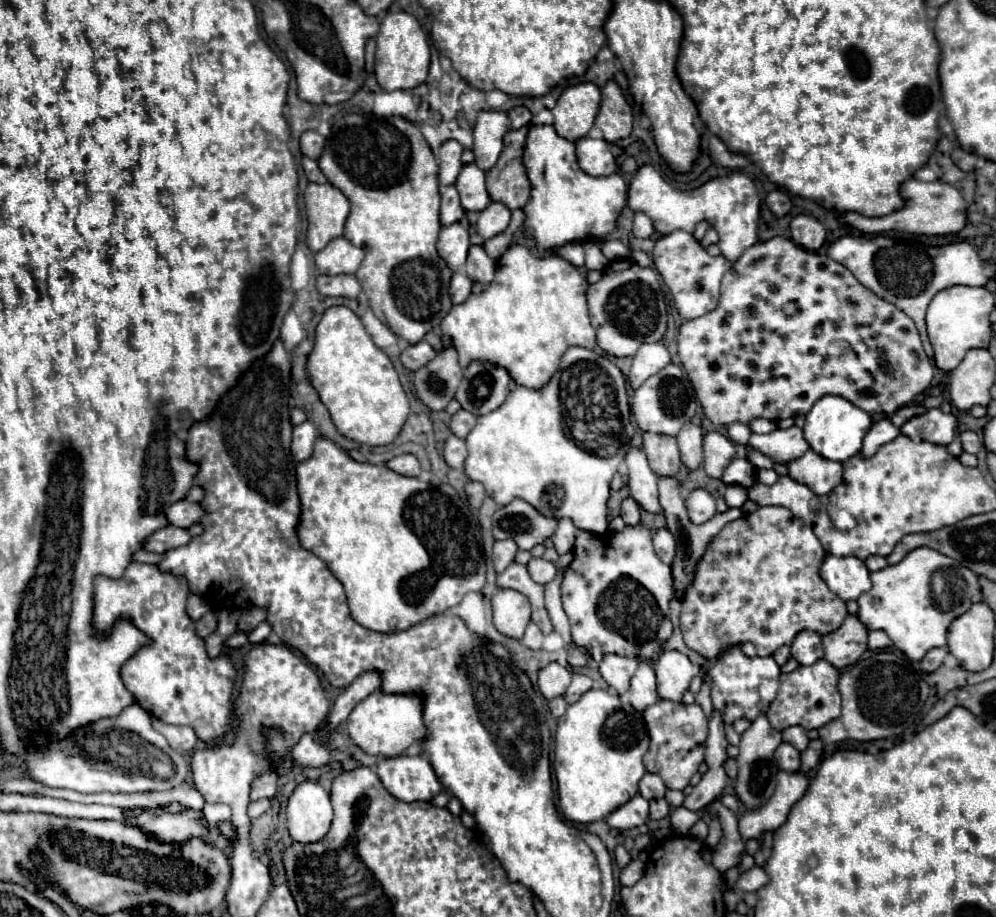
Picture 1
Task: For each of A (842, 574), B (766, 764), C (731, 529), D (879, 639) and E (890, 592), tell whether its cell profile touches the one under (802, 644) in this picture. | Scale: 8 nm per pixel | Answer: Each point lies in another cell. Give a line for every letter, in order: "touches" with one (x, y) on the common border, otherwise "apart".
A: apart
B: apart
C: touches (805, 629)
D: apart
E: apart

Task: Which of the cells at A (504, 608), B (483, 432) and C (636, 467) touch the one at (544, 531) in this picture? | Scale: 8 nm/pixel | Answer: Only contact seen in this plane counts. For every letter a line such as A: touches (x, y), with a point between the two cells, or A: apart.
A: apart
B: touches (530, 505)
C: apart

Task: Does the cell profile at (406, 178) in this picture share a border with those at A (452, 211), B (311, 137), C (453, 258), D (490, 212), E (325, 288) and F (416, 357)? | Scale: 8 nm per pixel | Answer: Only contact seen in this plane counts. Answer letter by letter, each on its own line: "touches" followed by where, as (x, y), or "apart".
A: touches (439, 206)
B: touches (323, 148)
C: touches (440, 255)
D: apart
E: touches (359, 283)
F: touches (415, 343)

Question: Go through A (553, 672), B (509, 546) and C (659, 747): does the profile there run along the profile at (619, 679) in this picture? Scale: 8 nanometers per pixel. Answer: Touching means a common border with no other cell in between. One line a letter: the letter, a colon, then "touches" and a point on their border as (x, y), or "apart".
A: apart
B: apart
C: apart

